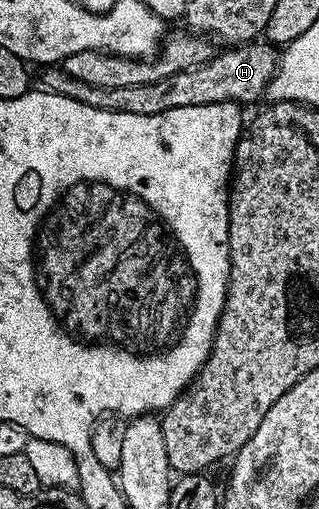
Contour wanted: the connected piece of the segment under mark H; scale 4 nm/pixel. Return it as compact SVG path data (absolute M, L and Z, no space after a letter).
M253 41L229 46L228 51L215 54L209 63L198 65L189 71L174 73L146 85L121 85L118 89L98 89L86 85L86 81L74 81L59 66L52 65L40 75L43 90L53 91L56 95L65 95L79 103L85 103L98 109L117 111L118 113L138 113L153 115L166 113L166 109L186 109L186 105L210 105L211 103L238 103L247 105L255 99L264 99L270 81L276 76L278 51L267 41Z

